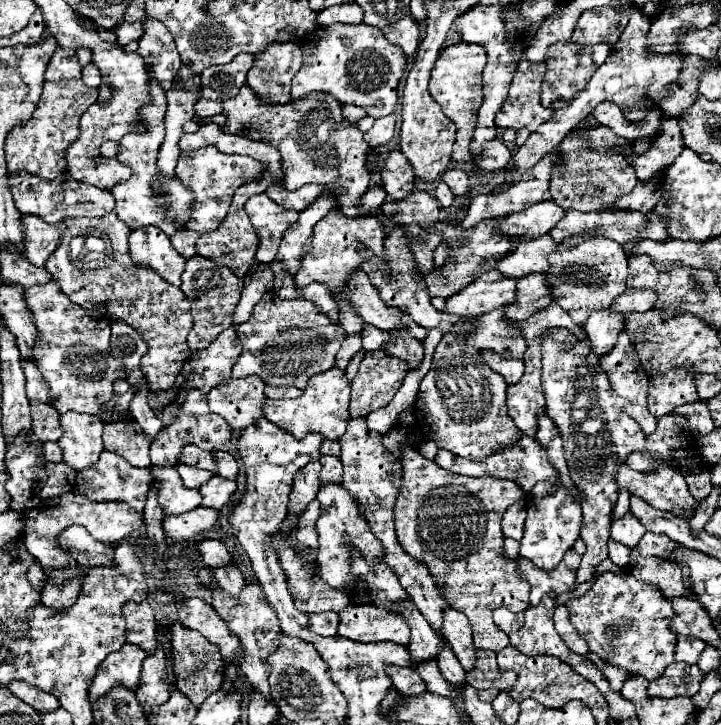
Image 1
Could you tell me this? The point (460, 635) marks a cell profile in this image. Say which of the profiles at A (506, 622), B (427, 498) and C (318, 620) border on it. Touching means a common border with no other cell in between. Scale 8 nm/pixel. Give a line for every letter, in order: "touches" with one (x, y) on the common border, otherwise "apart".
A: apart
B: touches (468, 622)
C: apart

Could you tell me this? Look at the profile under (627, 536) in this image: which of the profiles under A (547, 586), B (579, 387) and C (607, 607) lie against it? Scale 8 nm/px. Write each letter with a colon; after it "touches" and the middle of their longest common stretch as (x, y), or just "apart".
A: apart
B: touches (609, 529)
C: apart

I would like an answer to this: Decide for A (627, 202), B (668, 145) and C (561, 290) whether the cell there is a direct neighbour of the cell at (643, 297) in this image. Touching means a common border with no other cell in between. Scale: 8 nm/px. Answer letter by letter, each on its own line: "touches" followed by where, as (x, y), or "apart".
A: apart
B: apart
C: touches (615, 298)

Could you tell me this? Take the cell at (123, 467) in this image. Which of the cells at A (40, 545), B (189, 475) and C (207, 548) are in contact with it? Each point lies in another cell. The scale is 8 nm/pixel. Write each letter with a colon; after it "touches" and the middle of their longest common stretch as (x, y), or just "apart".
A: touches (107, 501)
B: apart
C: apart

